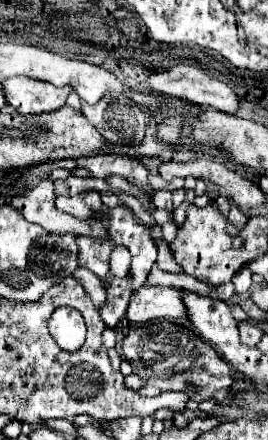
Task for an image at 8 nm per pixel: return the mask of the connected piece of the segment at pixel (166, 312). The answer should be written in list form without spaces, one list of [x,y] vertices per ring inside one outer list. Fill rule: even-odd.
[[[150,285],[140,287],[130,297],[126,317],[136,327],[156,319],[186,317],[186,303],[184,303],[186,293],[188,293],[186,289],[176,287],[150,287]]]

